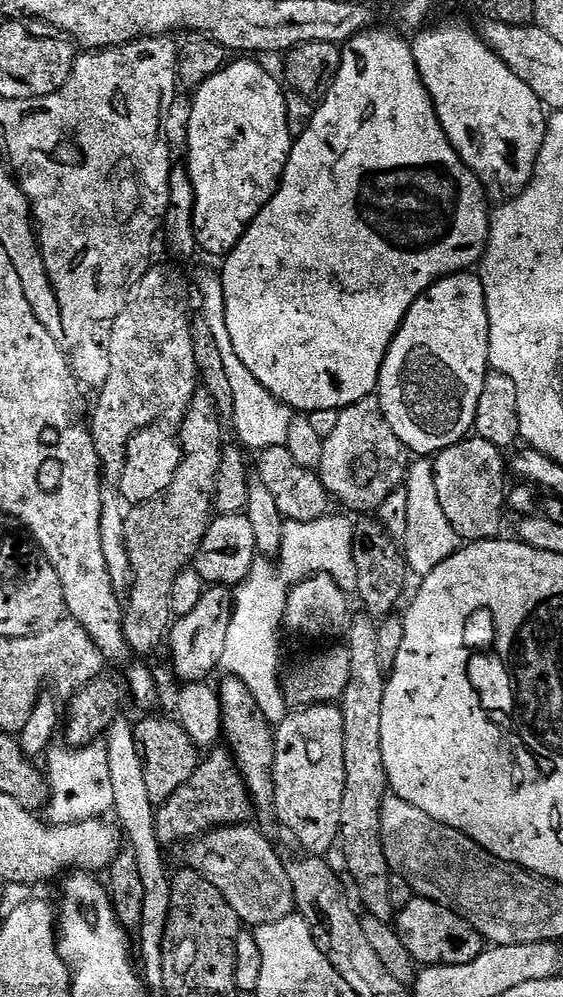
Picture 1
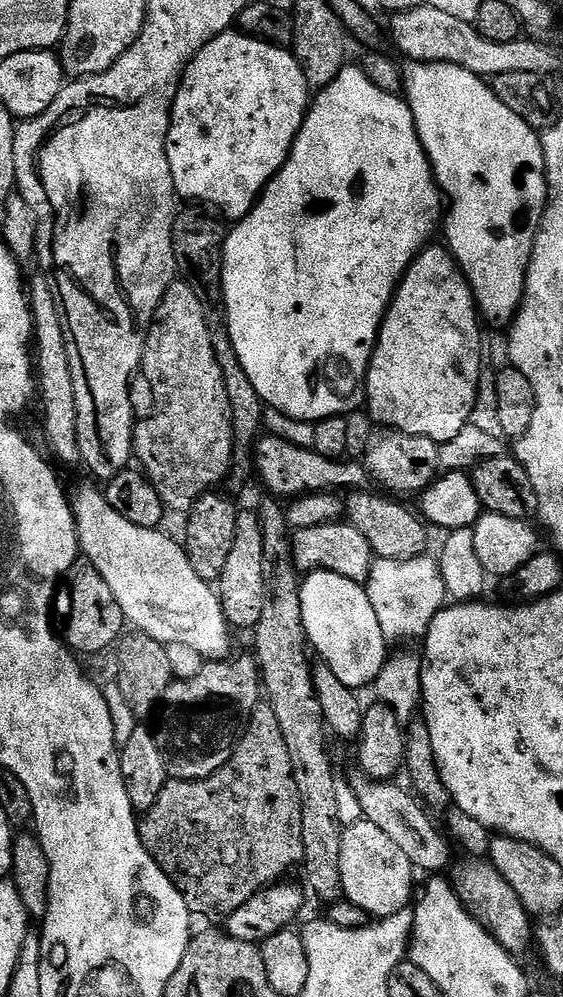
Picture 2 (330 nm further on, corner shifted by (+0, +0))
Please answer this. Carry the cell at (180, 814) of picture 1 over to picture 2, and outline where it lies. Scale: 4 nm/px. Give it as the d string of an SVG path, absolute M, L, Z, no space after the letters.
M257 704L246 724L236 751L213 776L205 780L169 779L162 794L158 794L158 802L154 802L139 821L146 850L174 882L182 898L186 898L186 906L196 918L232 916L234 910L246 906L254 894L269 884L283 881L287 877L284 875L304 858L306 805L300 800L290 750L286 750L286 738L282 738L272 705Z

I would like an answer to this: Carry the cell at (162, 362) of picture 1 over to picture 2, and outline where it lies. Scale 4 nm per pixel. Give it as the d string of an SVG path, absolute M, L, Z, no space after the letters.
M172 283L152 317L142 376L152 387L156 413L135 425L134 456L165 509L187 514L199 496L213 491L227 472L229 475L234 464L230 398L226 398L226 382L214 354L202 302L189 284Z

